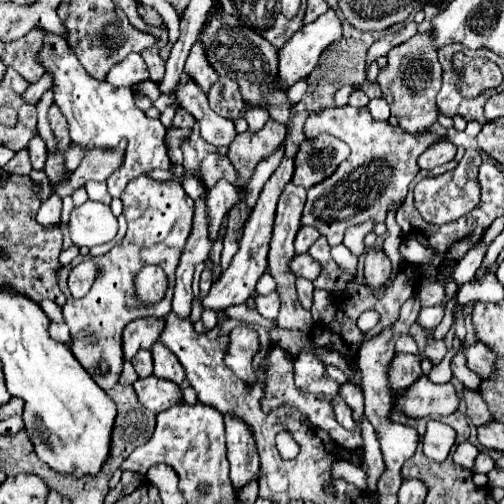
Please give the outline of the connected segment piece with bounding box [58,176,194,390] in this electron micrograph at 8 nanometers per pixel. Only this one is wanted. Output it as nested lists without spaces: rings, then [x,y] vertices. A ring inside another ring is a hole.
[[[138,176],[122,192],[122,203],[122,213],[128,220],[128,232],[124,240],[118,242],[108,254],[96,256],[98,278],[94,280],[84,300],[74,300],[66,284],[70,270],[82,260],[82,256],[58,268],[58,286],[68,298],[62,310],[64,310],[64,320],[72,328],[74,336],[70,344],[72,354],[88,370],[88,374],[102,390],[110,390],[120,378],[122,372],[120,332],[124,330],[124,324],[128,324],[128,320],[134,318],[164,316],[164,312],[172,310],[176,264],[190,236],[192,218],[194,218],[194,200],[174,180],[158,182],[152,180],[150,176]],[[148,264],[162,266],[168,279],[166,296],[156,304],[140,304],[140,300],[136,298],[136,282],[134,282],[136,274]]]

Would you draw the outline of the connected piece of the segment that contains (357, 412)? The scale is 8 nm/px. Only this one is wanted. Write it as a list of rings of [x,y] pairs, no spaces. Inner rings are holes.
[[[342,384],[342,388],[340,388],[340,392],[342,392],[342,396],[344,396],[344,400],[348,402],[348,404],[352,404],[352,410],[354,410],[354,420],[358,422],[358,418],[362,416],[362,412],[364,412],[364,396],[360,394],[360,390],[356,388],[356,386],[352,386],[352,384]]]

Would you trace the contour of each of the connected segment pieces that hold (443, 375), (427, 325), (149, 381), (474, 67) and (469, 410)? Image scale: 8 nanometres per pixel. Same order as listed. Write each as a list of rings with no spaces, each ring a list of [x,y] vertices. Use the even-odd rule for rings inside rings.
[[[448,350],[448,354],[444,356],[444,360],[430,370],[428,378],[430,378],[432,382],[438,382],[438,384],[440,384],[440,382],[448,382],[448,380],[452,378],[452,370],[450,370],[450,360],[452,360],[452,356],[454,356],[454,350]]]
[[[442,306],[422,308],[420,318],[418,318],[418,324],[420,324],[426,332],[432,332],[432,330],[440,324],[442,316],[444,316],[444,308],[442,308]]]
[[[156,376],[138,378],[134,382],[134,390],[138,394],[138,400],[154,414],[170,408],[172,404],[176,404],[182,398],[182,392],[176,384],[168,380],[160,380]]]
[[[460,51],[453,56],[452,62],[462,76],[461,94],[464,97],[475,98],[486,88],[498,86],[502,80],[500,68],[488,58],[471,58]]]
[[[464,386],[464,388],[462,388],[462,398],[466,400],[466,416],[468,416],[476,426],[486,424],[488,420],[492,420],[492,416],[490,416],[490,412],[488,412],[488,408],[486,408],[480,392]]]

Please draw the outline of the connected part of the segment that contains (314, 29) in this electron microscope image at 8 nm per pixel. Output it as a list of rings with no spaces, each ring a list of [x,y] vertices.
[[[334,10],[322,14],[316,22],[302,26],[290,40],[280,48],[280,86],[288,88],[300,78],[308,76],[322,52],[340,42],[342,38],[342,22]]]

